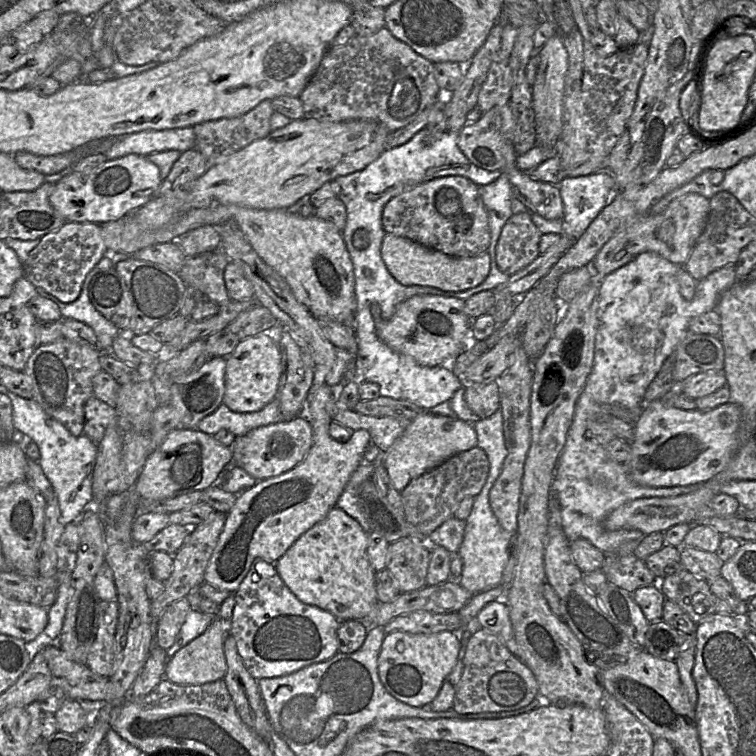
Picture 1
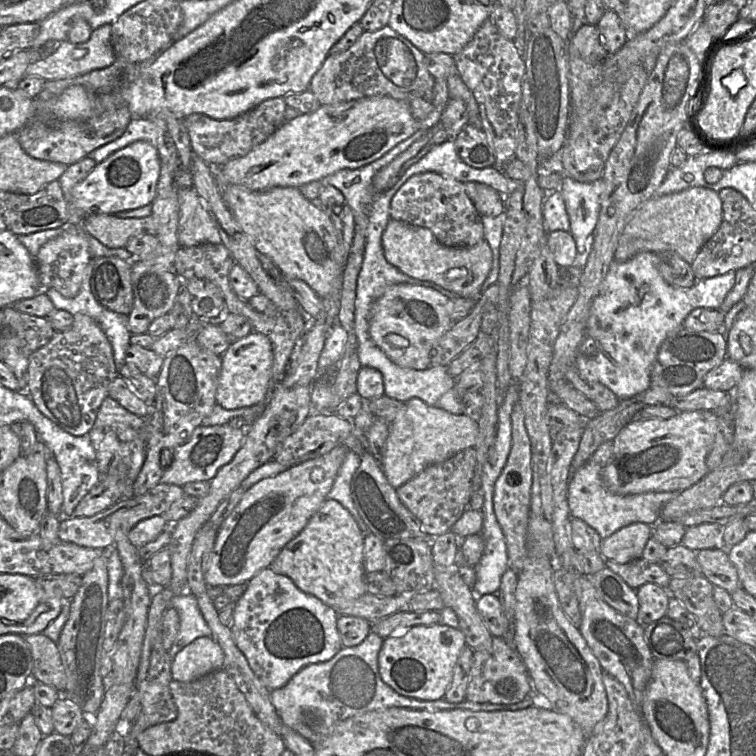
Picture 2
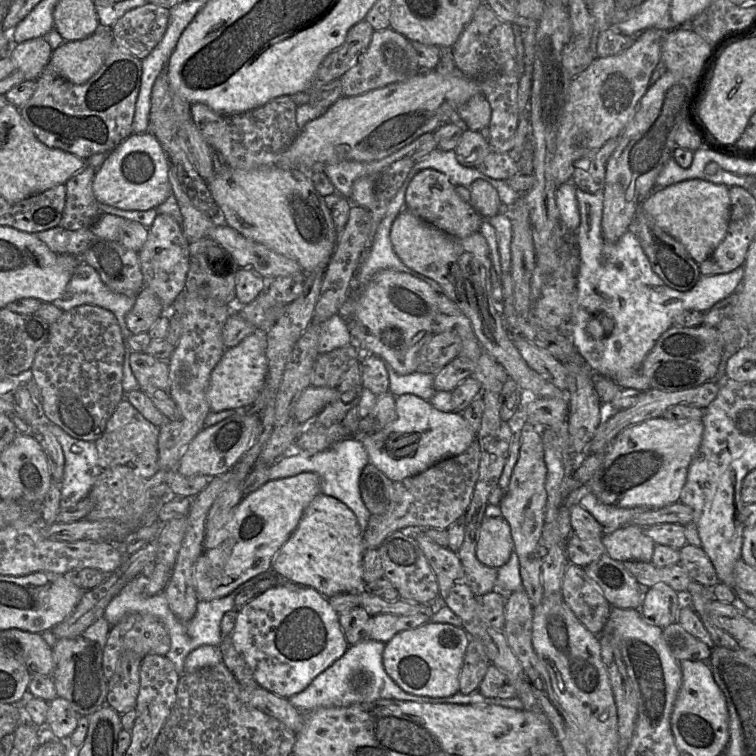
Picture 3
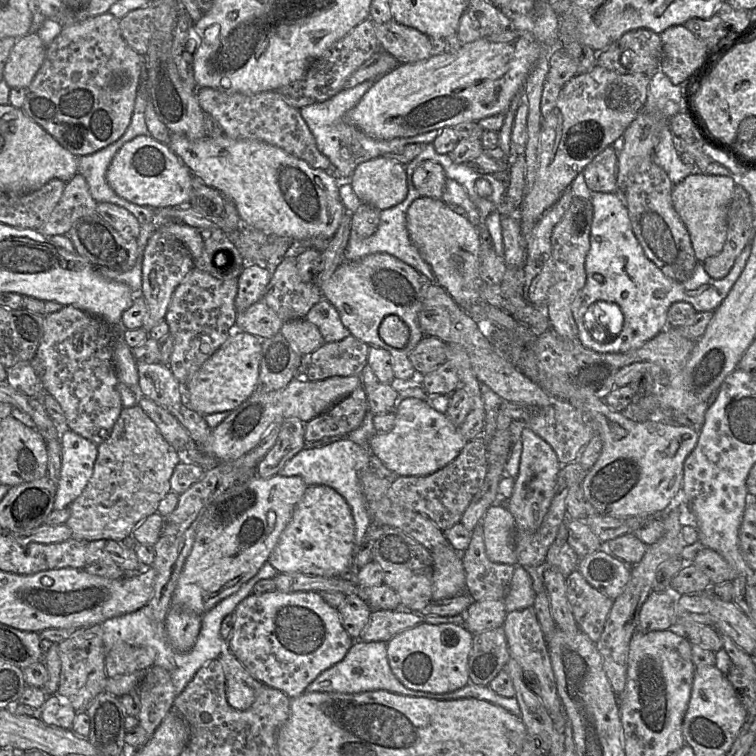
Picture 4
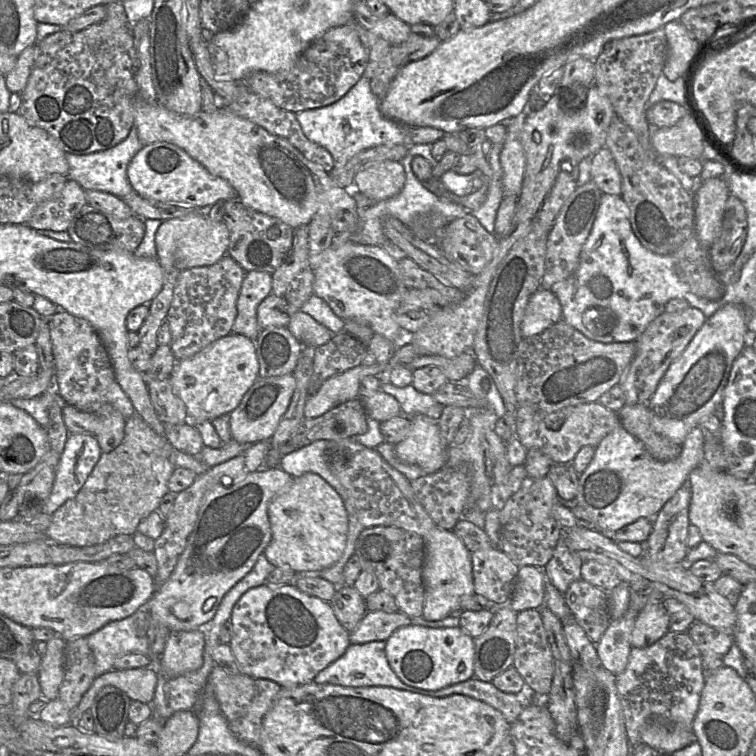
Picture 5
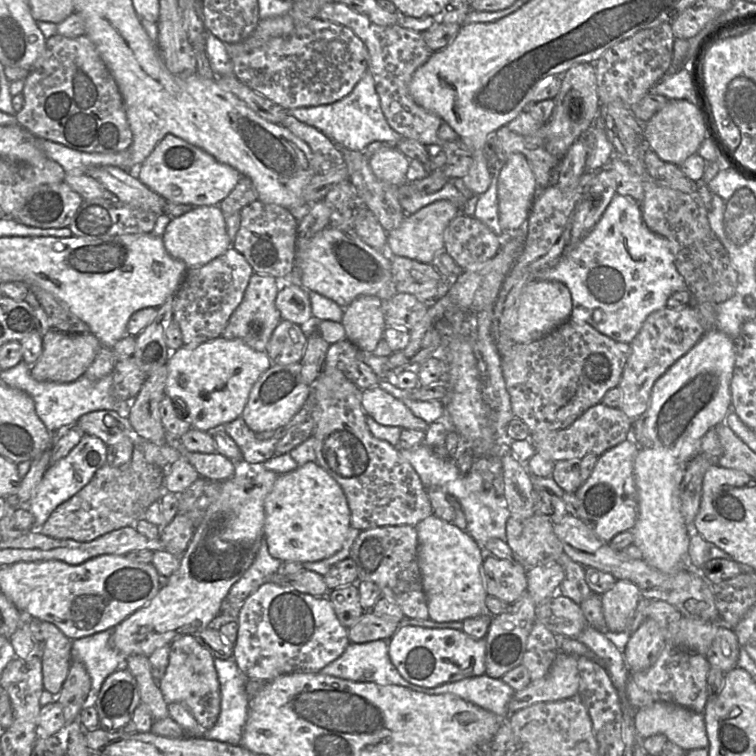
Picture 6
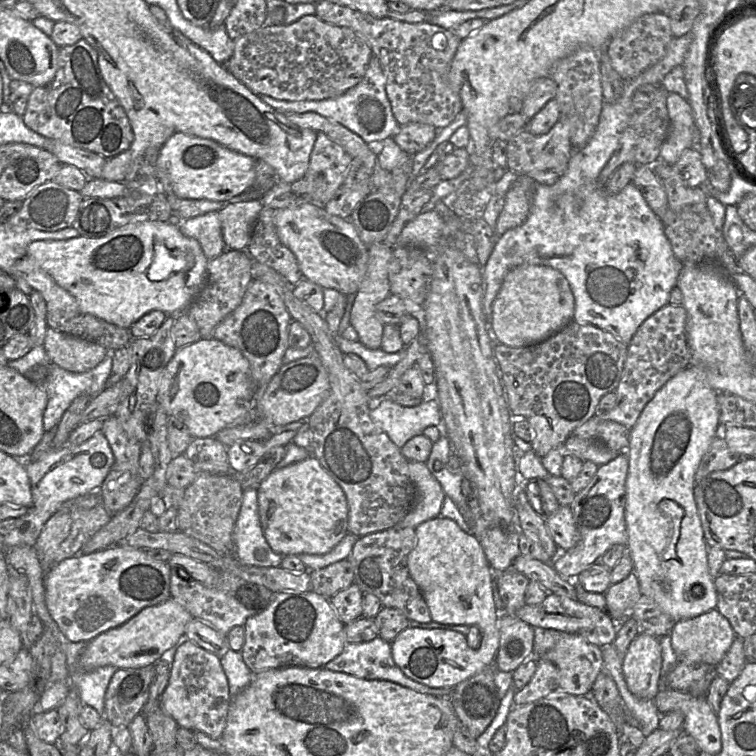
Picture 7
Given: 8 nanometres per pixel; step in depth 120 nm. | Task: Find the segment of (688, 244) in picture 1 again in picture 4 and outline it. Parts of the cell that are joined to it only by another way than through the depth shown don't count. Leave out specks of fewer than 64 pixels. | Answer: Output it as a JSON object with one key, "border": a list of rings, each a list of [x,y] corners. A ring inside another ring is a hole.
{"border":[[[696,173],[687,176],[672,189],[674,209],[689,232],[695,257],[700,263],[717,255],[724,246],[728,208],[735,186],[733,177]]]}

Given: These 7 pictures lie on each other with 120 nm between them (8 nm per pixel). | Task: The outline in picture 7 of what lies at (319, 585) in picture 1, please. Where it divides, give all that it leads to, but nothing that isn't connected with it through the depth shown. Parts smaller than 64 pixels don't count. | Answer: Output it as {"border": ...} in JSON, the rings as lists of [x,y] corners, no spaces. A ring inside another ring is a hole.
{"border":[[[312,455],[301,462],[274,469],[260,483],[257,492],[259,519],[265,539],[269,547],[282,556],[327,554],[349,532],[349,511],[345,493]]]}

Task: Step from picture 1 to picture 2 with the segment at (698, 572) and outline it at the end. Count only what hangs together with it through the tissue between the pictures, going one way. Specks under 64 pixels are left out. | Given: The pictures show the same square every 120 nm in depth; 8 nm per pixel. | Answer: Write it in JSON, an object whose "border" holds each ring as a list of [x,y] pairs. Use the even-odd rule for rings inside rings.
{"border":[[[704,549],[696,552],[702,576],[714,587],[727,590],[730,594],[741,588],[737,569],[727,554],[727,549]]]}

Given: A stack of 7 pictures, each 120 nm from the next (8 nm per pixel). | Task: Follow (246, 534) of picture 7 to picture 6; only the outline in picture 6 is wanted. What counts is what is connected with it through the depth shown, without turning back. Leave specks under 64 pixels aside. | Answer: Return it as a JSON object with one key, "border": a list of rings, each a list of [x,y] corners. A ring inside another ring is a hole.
{"border":[[[266,541],[260,546],[255,560],[243,576],[231,587],[226,604],[236,604],[255,592],[261,585],[269,581],[281,565],[281,561],[273,558],[268,551]]]}

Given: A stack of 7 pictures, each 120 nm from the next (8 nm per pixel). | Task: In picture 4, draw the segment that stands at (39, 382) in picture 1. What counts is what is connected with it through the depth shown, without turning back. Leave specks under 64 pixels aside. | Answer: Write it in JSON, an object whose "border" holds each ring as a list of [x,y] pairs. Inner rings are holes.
{"border":[[[63,306],[61,310],[44,316],[44,334],[31,361],[45,392],[52,395],[64,411],[68,429],[96,445],[101,445],[109,438],[123,409],[117,390],[119,380],[114,365],[113,348],[113,331],[106,322],[74,306]]]}

